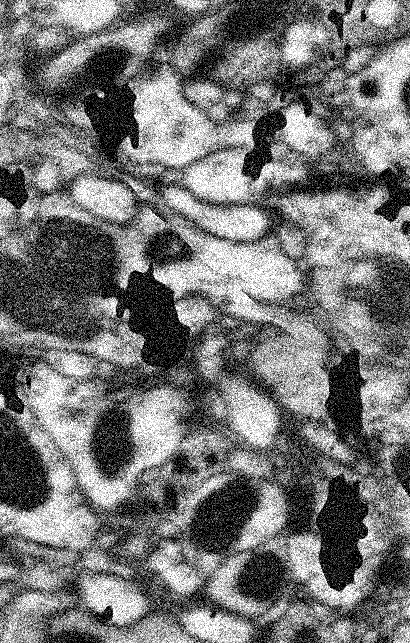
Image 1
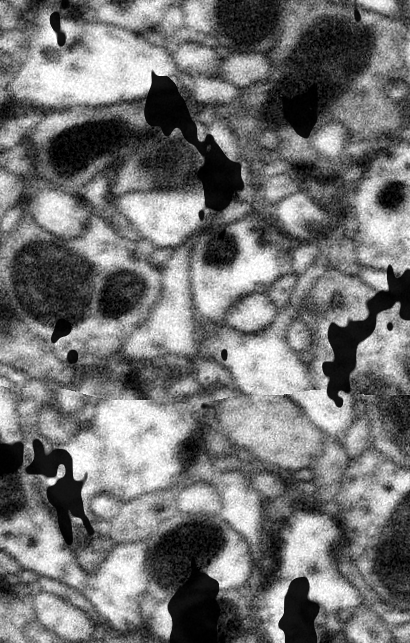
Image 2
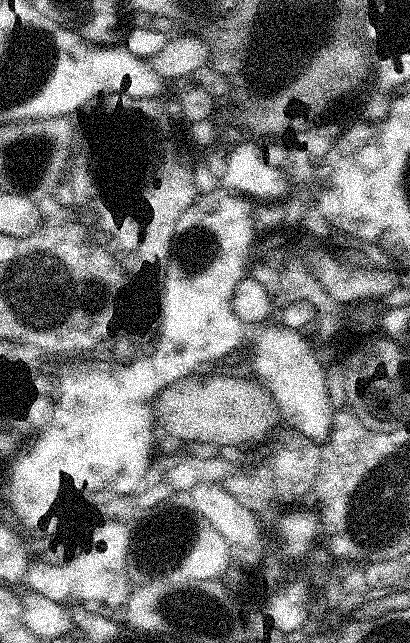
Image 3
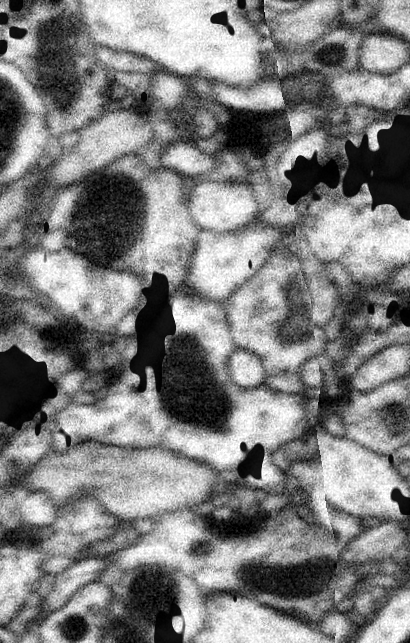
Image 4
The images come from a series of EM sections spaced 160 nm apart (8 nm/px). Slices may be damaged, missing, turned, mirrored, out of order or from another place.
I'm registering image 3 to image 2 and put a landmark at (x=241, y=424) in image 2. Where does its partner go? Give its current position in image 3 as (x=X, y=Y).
(x=213, y=408)

